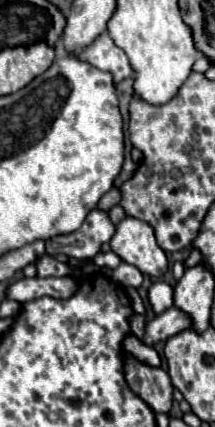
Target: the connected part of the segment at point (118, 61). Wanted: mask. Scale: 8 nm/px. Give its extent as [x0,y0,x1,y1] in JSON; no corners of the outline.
[79,33,133,83]

